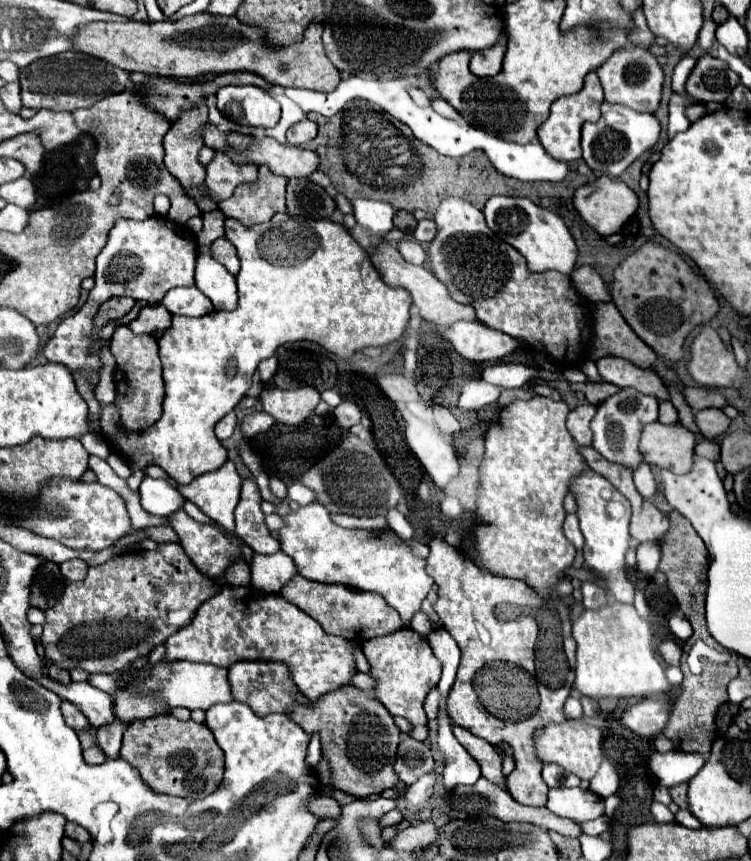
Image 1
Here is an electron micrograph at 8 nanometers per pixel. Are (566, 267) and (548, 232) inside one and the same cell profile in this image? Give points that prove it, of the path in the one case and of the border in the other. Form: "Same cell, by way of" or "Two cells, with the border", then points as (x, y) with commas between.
Same cell, by way of (561, 249)

